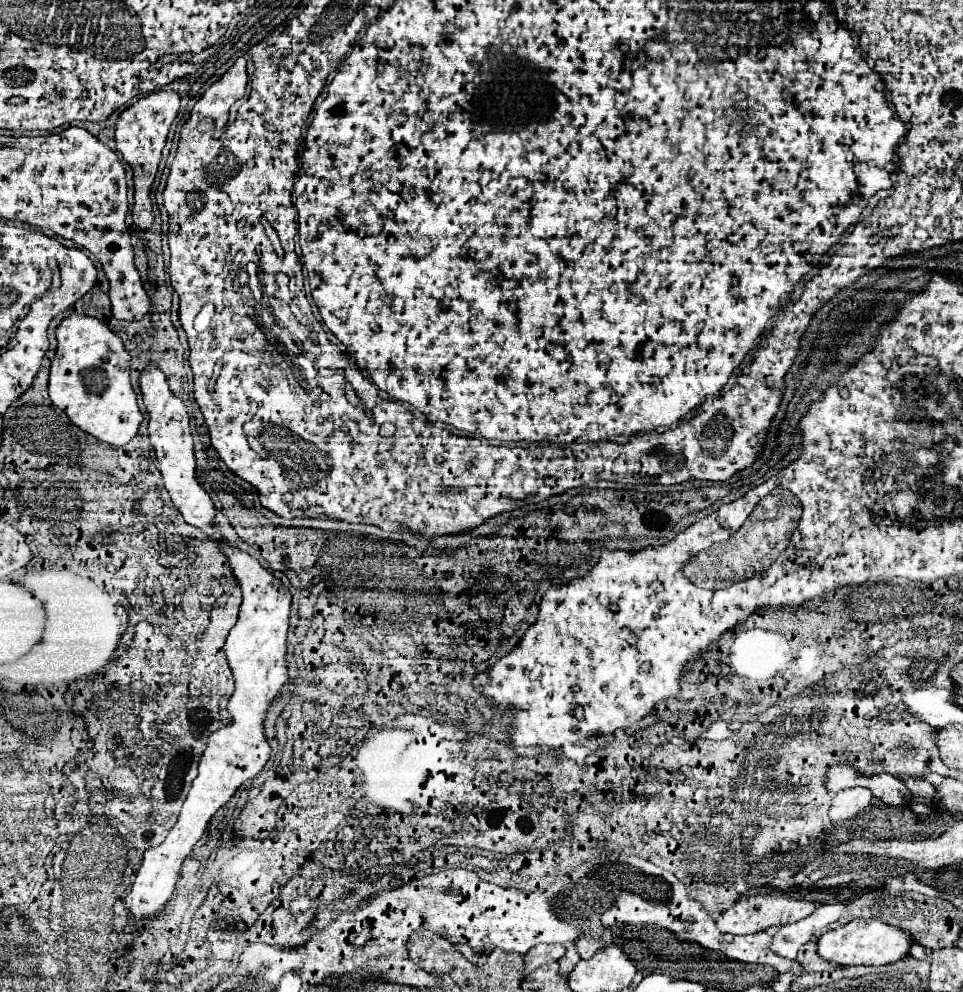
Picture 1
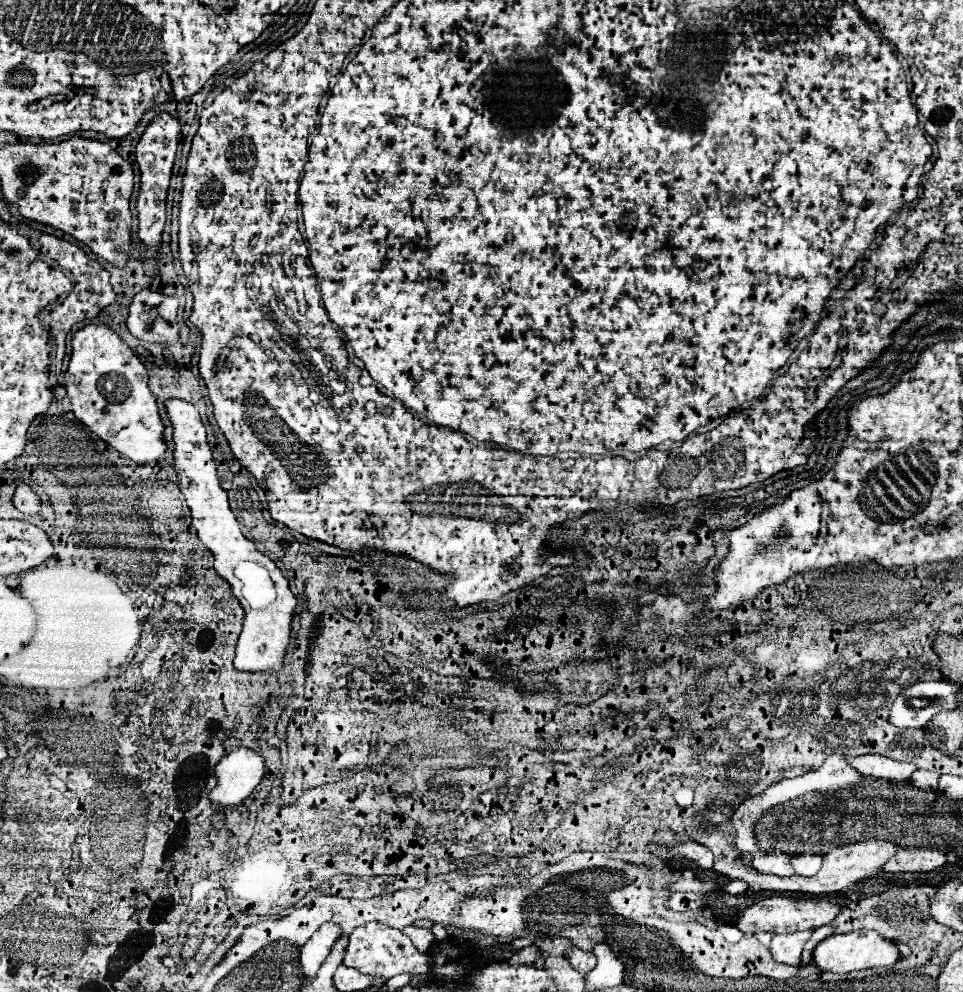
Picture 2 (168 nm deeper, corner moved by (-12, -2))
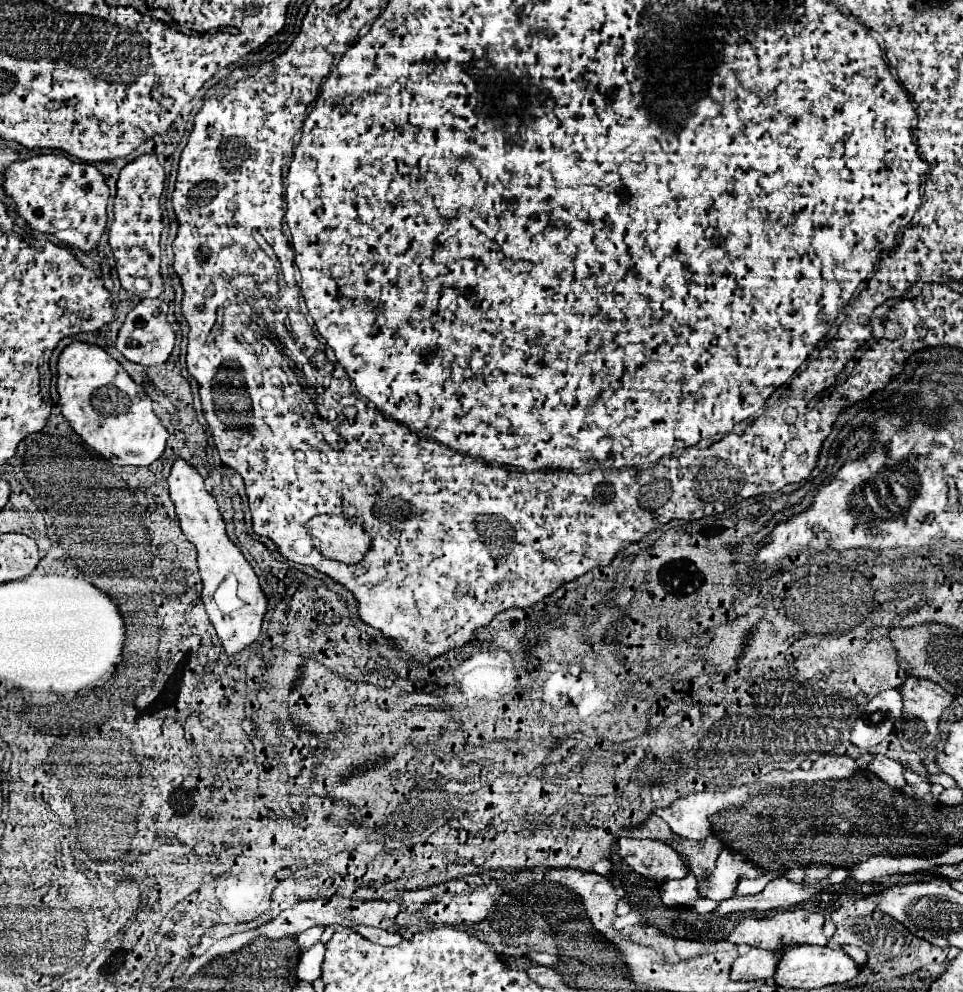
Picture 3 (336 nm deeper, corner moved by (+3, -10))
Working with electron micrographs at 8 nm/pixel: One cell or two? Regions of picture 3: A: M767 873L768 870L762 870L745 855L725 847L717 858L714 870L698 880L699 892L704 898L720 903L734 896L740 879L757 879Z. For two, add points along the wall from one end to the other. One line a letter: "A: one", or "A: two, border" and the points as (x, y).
A: one

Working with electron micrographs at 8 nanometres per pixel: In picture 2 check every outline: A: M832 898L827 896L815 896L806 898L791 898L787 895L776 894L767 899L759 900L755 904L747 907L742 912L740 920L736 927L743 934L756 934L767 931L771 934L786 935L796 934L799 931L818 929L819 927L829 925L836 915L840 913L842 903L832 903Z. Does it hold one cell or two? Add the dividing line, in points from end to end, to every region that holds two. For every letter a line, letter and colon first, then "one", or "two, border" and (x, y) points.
A: one

